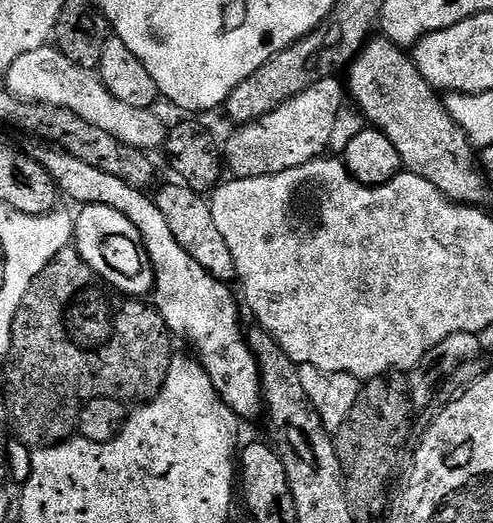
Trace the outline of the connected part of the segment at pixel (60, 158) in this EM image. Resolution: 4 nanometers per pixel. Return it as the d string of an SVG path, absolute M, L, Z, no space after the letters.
M38 146L42 147L32 151L34 160L48 169L65 198L67 195L82 203L78 205L89 205L94 209L119 211L128 217L128 221L132 221L132 225L136 225L154 270L152 303L164 317L171 336L187 335L190 338L195 351L193 354L212 381L222 404L232 414L242 421L254 419L257 415L259 418L264 411L262 378L244 327L242 331L242 319L238 316L239 300L236 295L234 300L230 292L231 284L212 277L204 265L199 265L191 255L184 253L180 241L172 237L172 228L168 226L164 213L160 213L157 202L151 196L149 199L143 188L128 185L128 181L120 181L120 177L112 177L112 173L103 173L96 169L96 165L88 165L80 161L80 157L72 157L61 146Z

